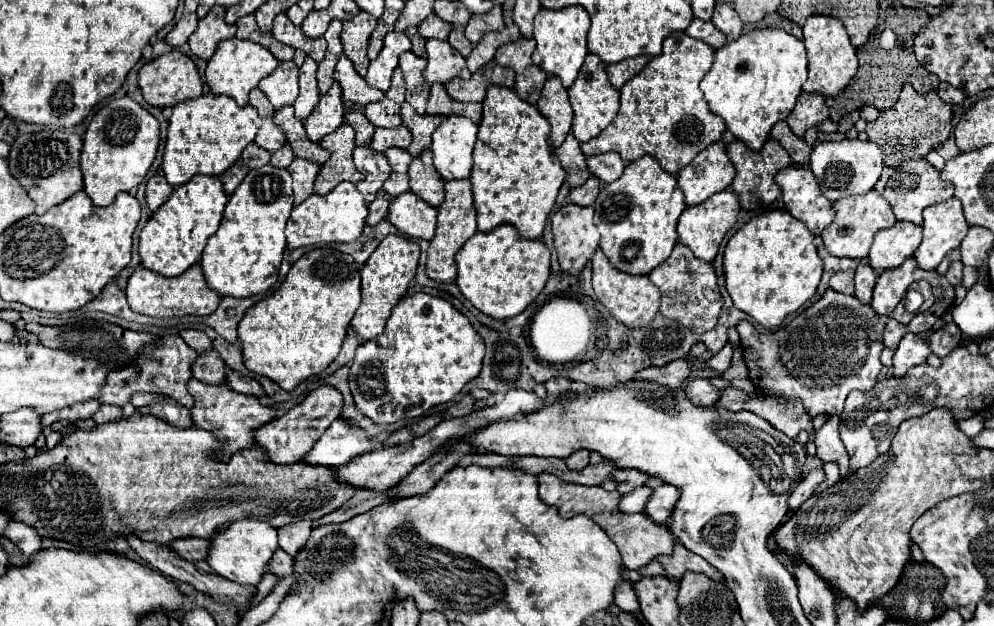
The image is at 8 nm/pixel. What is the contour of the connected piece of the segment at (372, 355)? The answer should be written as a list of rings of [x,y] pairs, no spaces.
[[[412,294],[404,296],[394,308],[386,322],[386,332],[378,340],[370,340],[358,346],[356,356],[350,366],[350,390],[354,394],[356,406],[378,424],[392,424],[404,418],[418,418],[430,408],[450,402],[466,382],[476,378],[482,370],[484,340],[472,328],[468,318],[464,318],[450,302],[430,296]]]

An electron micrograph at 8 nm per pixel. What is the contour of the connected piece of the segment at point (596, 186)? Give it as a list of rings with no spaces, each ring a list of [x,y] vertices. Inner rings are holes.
[[[590,176],[584,186],[572,188],[568,196],[578,206],[592,206],[594,200],[596,200],[596,196],[598,196],[598,192],[600,192],[600,180],[596,176]]]

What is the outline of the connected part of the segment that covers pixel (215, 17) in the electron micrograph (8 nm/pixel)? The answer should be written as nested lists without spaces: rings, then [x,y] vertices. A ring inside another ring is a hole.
[[[214,6],[204,18],[200,18],[196,32],[188,38],[194,56],[202,60],[210,60],[218,42],[232,38],[236,34],[236,26],[226,24],[224,14],[226,14],[224,6]]]

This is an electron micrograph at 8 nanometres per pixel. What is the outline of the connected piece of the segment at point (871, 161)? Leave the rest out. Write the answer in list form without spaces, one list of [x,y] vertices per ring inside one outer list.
[[[842,140],[842,142],[820,142],[812,148],[810,168],[816,176],[820,192],[826,194],[830,202],[836,202],[846,196],[858,196],[870,192],[882,174],[882,152],[872,142]]]

